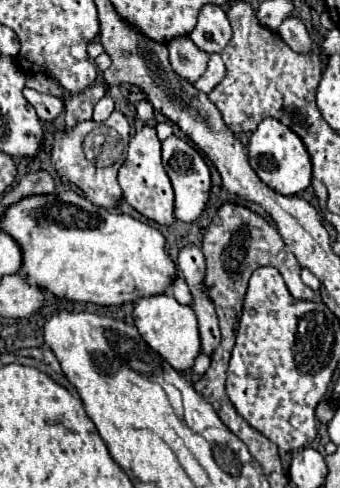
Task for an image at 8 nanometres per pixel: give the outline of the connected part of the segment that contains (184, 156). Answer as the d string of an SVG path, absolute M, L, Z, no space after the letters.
M171 134L167 140L163 140L163 166L175 190L175 218L187 224L195 222L201 216L211 194L211 172L207 162L187 140Z

